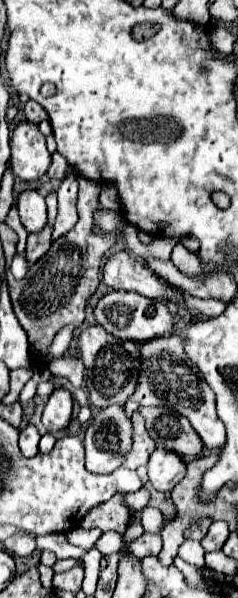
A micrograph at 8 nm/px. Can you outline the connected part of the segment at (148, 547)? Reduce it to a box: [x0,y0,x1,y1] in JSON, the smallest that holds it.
[127,533,162,559]

